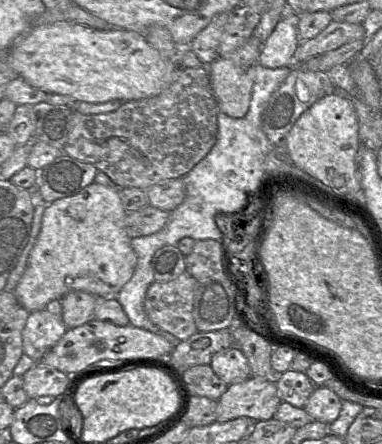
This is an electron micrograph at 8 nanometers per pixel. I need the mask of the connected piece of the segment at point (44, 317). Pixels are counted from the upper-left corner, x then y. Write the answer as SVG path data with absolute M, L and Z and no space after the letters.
M45 309L30 312L22 331L23 353L39 363L67 329L61 316L53 315Z

